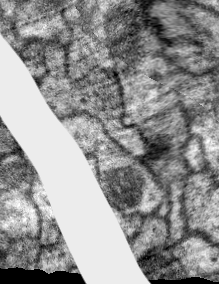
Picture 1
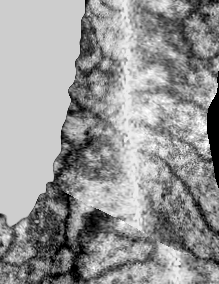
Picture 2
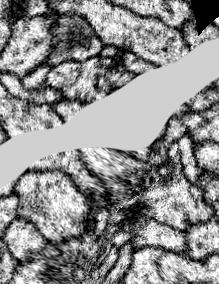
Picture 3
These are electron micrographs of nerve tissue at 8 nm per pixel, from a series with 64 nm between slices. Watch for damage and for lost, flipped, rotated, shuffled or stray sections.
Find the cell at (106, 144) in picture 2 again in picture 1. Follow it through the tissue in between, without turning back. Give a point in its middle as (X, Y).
(100, 96)

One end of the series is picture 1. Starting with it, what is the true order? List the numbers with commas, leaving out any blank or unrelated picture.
1, 3, 2

